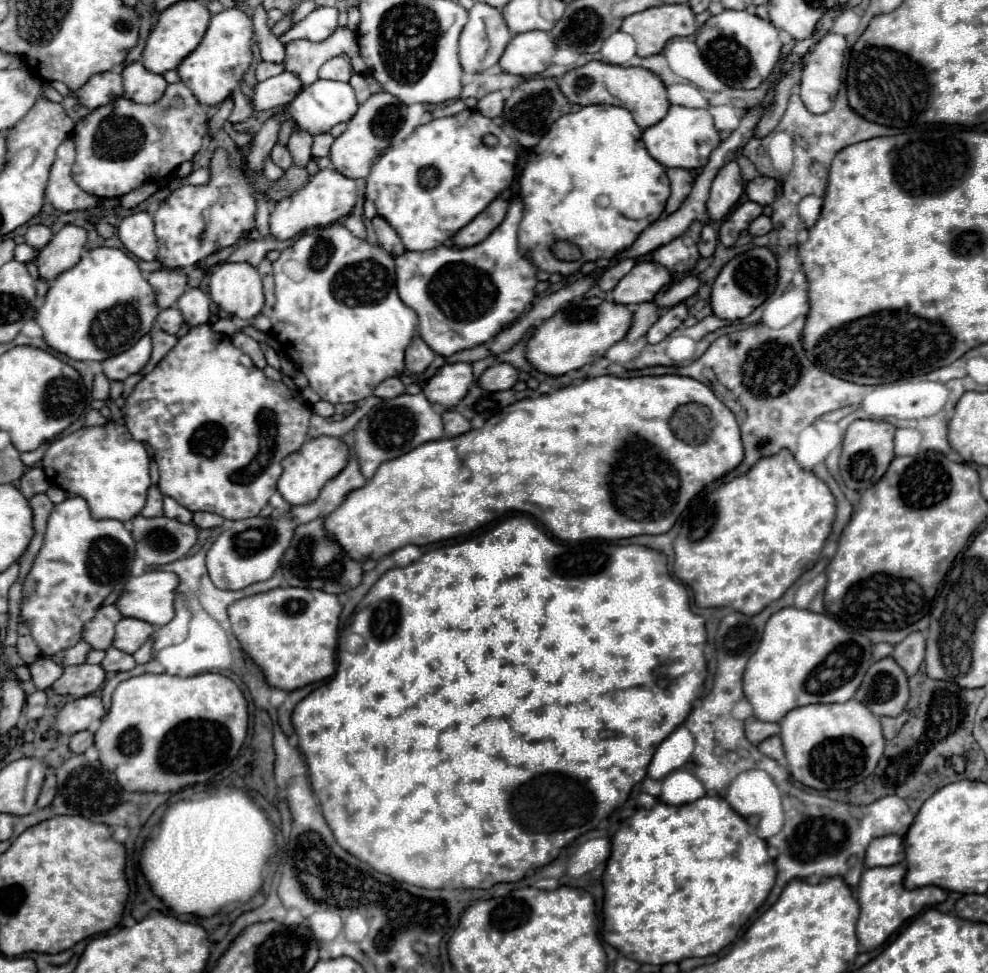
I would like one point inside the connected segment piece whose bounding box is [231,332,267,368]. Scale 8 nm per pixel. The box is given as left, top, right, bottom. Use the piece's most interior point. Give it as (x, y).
(251, 347)

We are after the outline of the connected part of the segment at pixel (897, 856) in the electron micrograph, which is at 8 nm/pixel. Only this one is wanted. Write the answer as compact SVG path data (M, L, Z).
M881 836L875 838L865 852L863 866L875 868L875 866L893 866L903 862L903 838L901 836Z

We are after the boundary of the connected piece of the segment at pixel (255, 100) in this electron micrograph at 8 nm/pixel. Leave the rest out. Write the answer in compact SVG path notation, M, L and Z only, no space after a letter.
M281 72L279 76L267 78L253 86L251 108L255 112L267 112L279 108L283 104L289 104L299 90L301 90L299 78L291 72Z

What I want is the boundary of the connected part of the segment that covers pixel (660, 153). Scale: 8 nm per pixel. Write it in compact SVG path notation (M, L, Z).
M671 106L667 116L643 130L643 142L649 150L649 154L663 166L667 168L687 168L687 170L697 170L703 168L709 160L709 154L719 146L721 138L719 132L713 126L711 114L707 110L697 110L697 108L685 108L685 106Z

